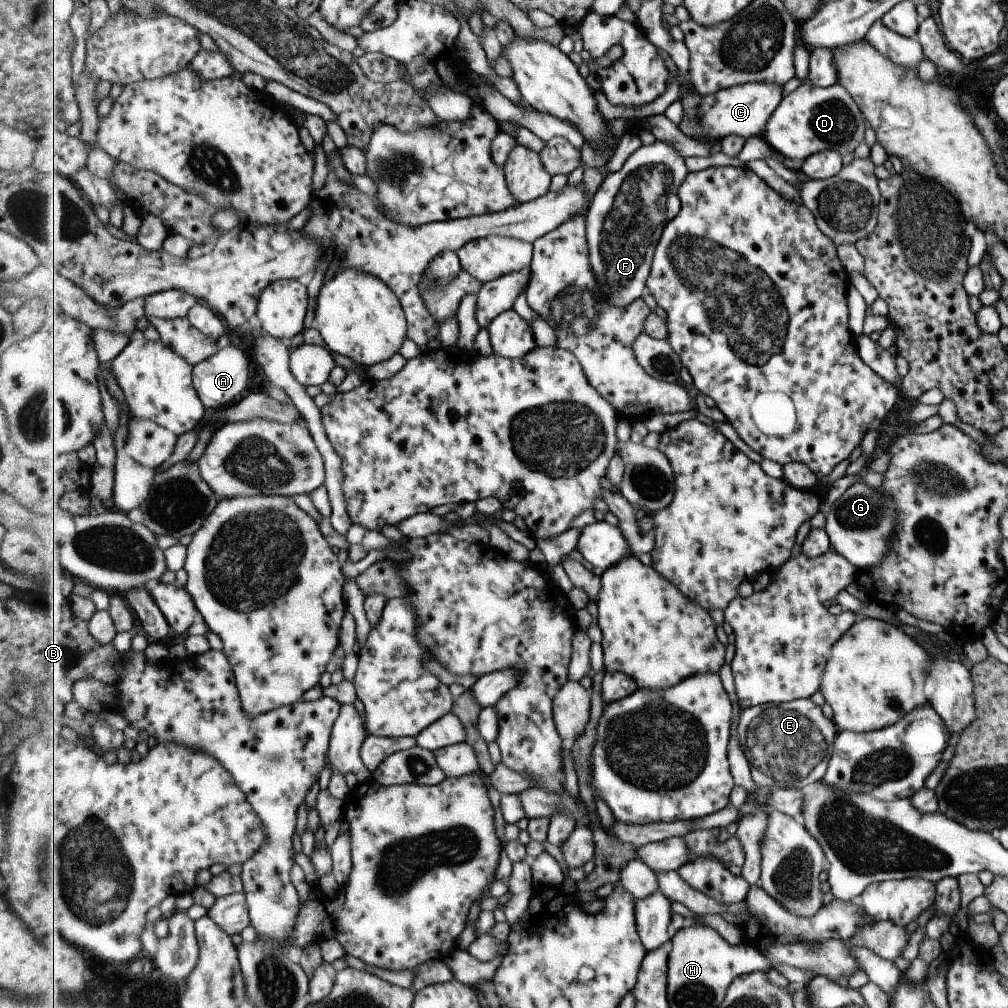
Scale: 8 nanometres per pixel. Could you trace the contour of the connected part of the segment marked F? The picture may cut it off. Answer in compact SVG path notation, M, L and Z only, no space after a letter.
M658 140L653 146L641 146L627 158L618 171L608 173L595 194L587 211L587 240L590 243L591 266L594 267L600 292L605 296L609 309L629 308L647 293L645 288L648 288L647 280L650 277L655 251L666 226L681 210L679 188L690 173L681 149L678 151L673 144Z

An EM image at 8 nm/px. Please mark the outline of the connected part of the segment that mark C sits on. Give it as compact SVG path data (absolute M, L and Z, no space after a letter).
M757 82L746 85L731 87L720 90L717 94L702 96L701 102L701 122L705 128L705 138L695 138L699 142L709 142L713 146L715 141L721 144L724 137L737 134L745 140L763 135L771 116L779 108L783 96L783 86L781 84L771 84L771 82Z

